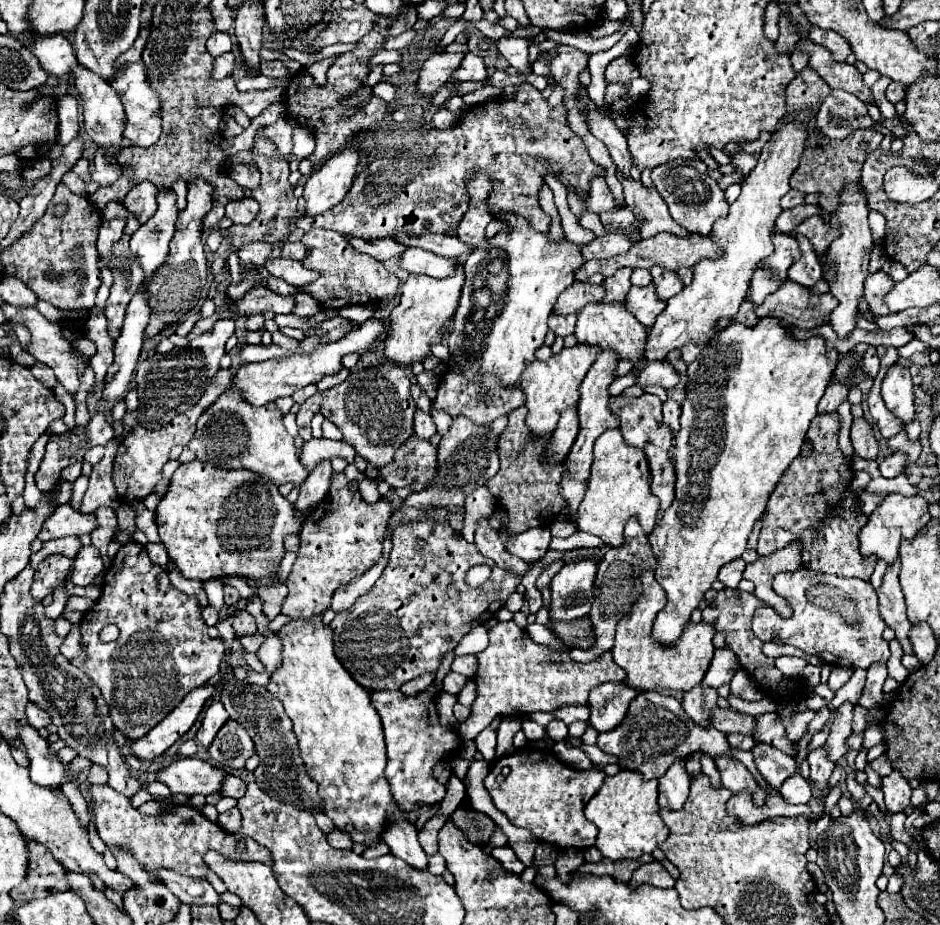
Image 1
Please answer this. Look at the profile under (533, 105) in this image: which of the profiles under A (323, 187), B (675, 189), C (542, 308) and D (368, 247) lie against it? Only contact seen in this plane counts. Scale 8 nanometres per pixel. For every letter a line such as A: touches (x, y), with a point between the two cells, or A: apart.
A: touches (334, 206)
B: apart
C: touches (525, 220)
D: touches (371, 238)

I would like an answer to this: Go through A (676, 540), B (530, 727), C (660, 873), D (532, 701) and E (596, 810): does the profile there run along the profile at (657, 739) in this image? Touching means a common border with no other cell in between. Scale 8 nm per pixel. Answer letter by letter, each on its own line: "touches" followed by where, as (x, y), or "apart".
A: apart
B: apart
C: apart
D: apart
E: touches (640, 773)

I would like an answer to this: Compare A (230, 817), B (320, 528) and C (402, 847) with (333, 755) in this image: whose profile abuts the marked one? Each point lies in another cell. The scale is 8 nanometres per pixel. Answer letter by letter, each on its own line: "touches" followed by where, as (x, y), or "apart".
A: apart
B: touches (304, 618)
C: touches (392, 819)

